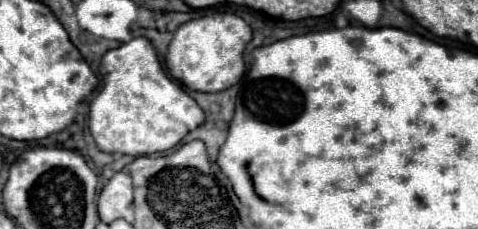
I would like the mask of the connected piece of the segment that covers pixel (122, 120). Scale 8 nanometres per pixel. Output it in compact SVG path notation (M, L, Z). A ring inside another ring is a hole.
M135 37L107 51L101 59L99 73L103 87L91 101L89 131L103 153L141 157L167 151L205 121L205 113L195 99L163 73L155 47L145 37Z

